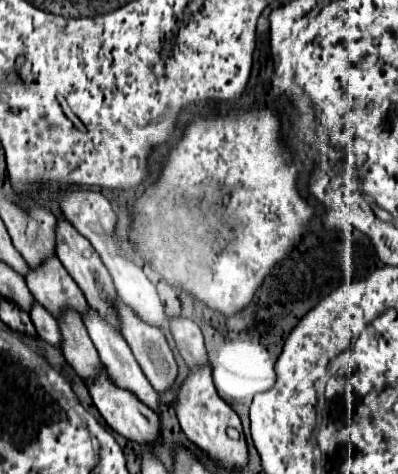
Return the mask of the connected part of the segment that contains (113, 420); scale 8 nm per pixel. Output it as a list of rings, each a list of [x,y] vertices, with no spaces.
[[[104,366],[98,370],[96,376],[92,376],[92,378],[86,382],[86,388],[88,388],[88,392],[90,392],[92,400],[94,400],[94,406],[98,408],[98,412],[102,414],[102,418],[106,420],[106,424],[108,424],[114,432],[122,434],[122,436],[128,438],[128,440],[140,442],[140,444],[148,444],[148,442],[158,440],[158,436],[160,436],[160,422],[158,422],[156,412],[150,410],[148,406],[144,406],[144,402],[140,402],[140,400],[136,398],[136,394],[132,394],[130,390],[124,390],[124,388],[116,386],[116,384],[112,382],[112,378],[108,376],[108,372],[106,372]]]

